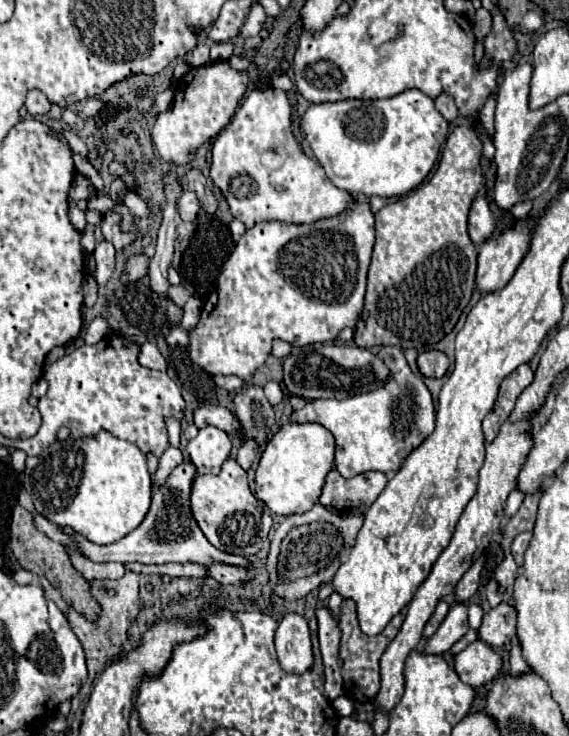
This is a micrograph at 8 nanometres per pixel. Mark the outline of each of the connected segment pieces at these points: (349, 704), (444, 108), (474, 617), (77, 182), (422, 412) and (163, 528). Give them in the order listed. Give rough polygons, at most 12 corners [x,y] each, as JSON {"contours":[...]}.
{"contours":[[[349,697],[333,701],[341,717],[351,717],[353,701]],[[441,93],[435,99],[439,113],[453,121],[459,109],[451,95]],[[467,605],[471,629],[477,629],[483,619],[483,607]],[[77,173],[69,189],[71,205],[97,197],[91,181]],[[403,349],[383,387],[289,415],[335,437],[335,469],[397,473],[435,429]],[[195,467],[153,491],[137,529],[101,547],[63,529],[91,561],[245,567],[215,549],[189,509]]]}

